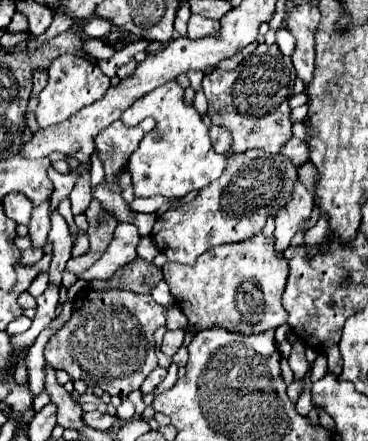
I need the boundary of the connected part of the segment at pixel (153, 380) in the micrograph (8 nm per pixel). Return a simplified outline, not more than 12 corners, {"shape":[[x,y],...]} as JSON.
{"shape":[[158,366],[144,380],[142,390],[150,394],[166,378],[166,370]]}

